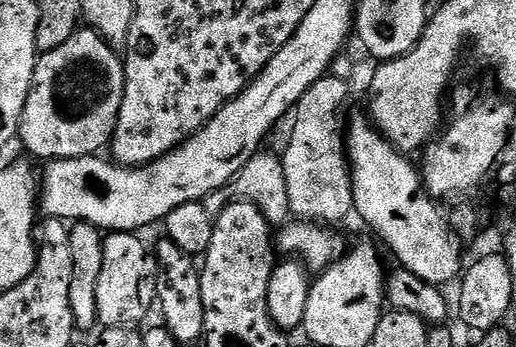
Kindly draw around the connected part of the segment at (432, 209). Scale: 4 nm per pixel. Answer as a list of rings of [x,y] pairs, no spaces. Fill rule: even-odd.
[[[369,119],[354,120],[350,129],[344,132],[346,159],[349,160],[351,186],[354,188],[353,211],[359,218],[390,247],[392,255],[398,259],[397,263],[409,272],[416,274],[429,284],[446,286],[449,280],[457,281],[463,275],[462,248],[459,237],[448,223],[447,217],[442,216],[438,209],[439,201],[426,191],[422,182],[422,173],[416,167],[409,155],[403,154],[386,141],[385,136],[374,127]]]

